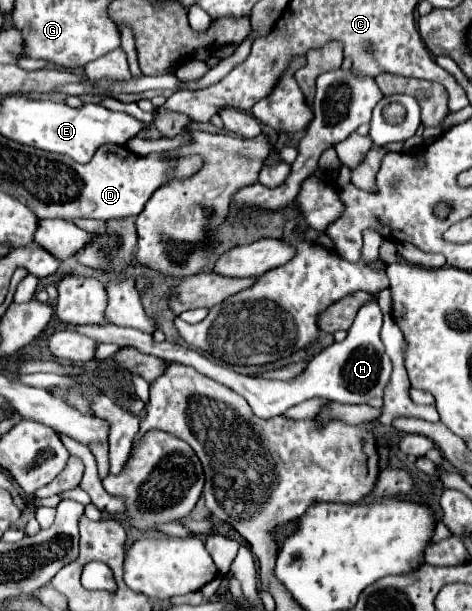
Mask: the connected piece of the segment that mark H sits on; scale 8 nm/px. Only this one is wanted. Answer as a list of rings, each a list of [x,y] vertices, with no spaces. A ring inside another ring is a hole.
[[[367,302],[353,326],[349,328],[349,334],[343,342],[335,342],[331,346],[327,346],[323,352],[319,352],[309,364],[307,368],[297,376],[297,380],[263,380],[263,378],[251,378],[251,376],[243,376],[239,372],[235,372],[231,366],[225,366],[213,358],[207,358],[205,354],[199,354],[191,348],[183,348],[179,344],[171,344],[171,342],[155,342],[151,334],[145,334],[141,330],[135,328],[121,328],[121,326],[67,326],[63,322],[55,322],[51,324],[51,328],[47,328],[47,332],[55,332],[61,328],[71,328],[77,330],[79,334],[91,336],[99,342],[113,342],[117,346],[133,346],[139,352],[145,354],[153,354],[157,358],[163,358],[167,362],[179,362],[179,364],[189,364],[195,370],[203,372],[205,376],[229,386],[231,390],[235,390],[237,394],[241,394],[255,416],[269,420],[275,416],[285,414],[291,406],[301,404],[303,400],[311,400],[311,398],[323,398],[323,400],[331,400],[331,402],[341,402],[341,404],[369,404],[369,400],[373,398],[383,398],[385,386],[391,378],[391,360],[385,354],[383,342],[381,342],[381,326],[383,326],[383,314],[377,302]]]

